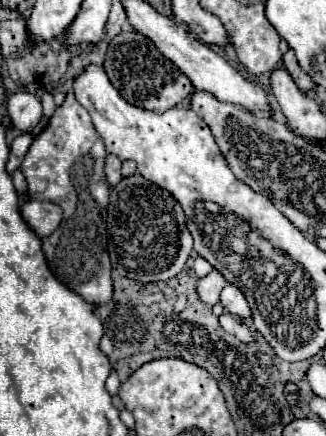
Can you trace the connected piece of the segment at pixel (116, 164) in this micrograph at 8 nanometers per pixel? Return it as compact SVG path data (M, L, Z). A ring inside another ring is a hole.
M108 154L108 158L106 158L106 178L108 178L110 186L116 186L122 180L120 166L122 166L120 158L114 156L114 154Z

